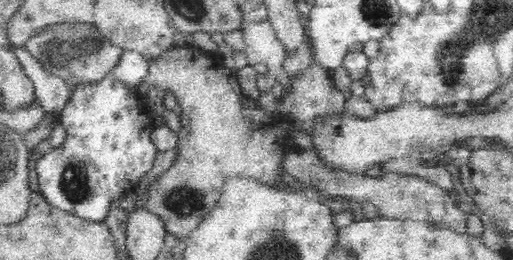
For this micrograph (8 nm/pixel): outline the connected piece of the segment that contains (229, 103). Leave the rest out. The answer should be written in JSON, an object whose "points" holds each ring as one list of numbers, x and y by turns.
{"points":[[173,46,160,57,150,61,148,78,133,87,140,96,146,96,148,89,154,85,172,92,177,104,182,107,183,114,190,117,190,132,178,142,176,159,168,170,154,178,154,182,149,186,148,198,143,202,144,208,164,221,168,233,175,234,183,241,186,241,202,219,217,207,228,179,236,176,254,177,264,184,283,187,284,183,280,179,282,172,285,172,283,162,287,155,295,150,294,134,311,136,320,120,341,118,346,114,343,91,333,87,330,71,320,64,314,63,303,71,289,75,289,89,287,92,284,90,284,95,277,100,275,109,264,109,258,100,244,96,235,70,228,67,217,69,215,66,210,54,198,50,197,47]]}

